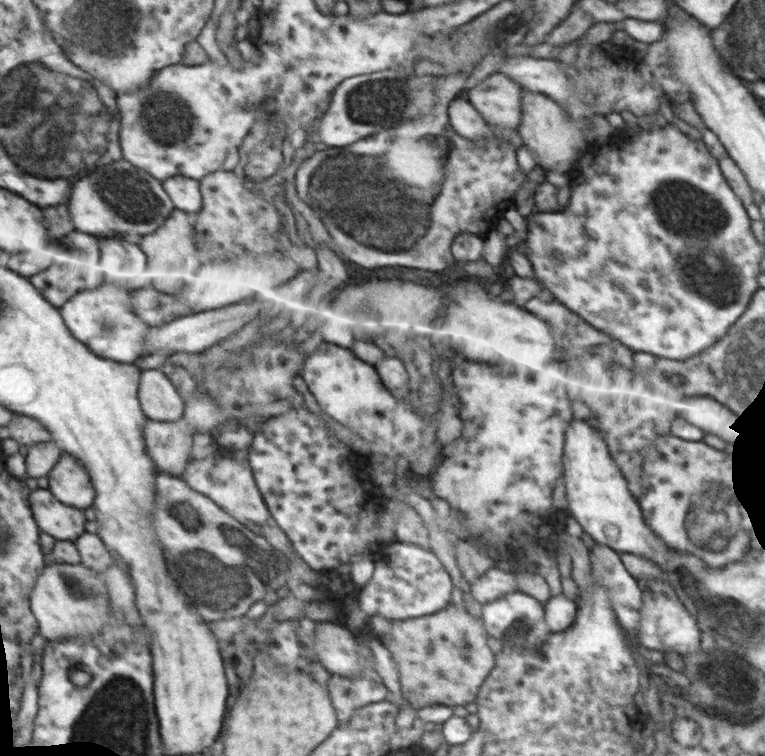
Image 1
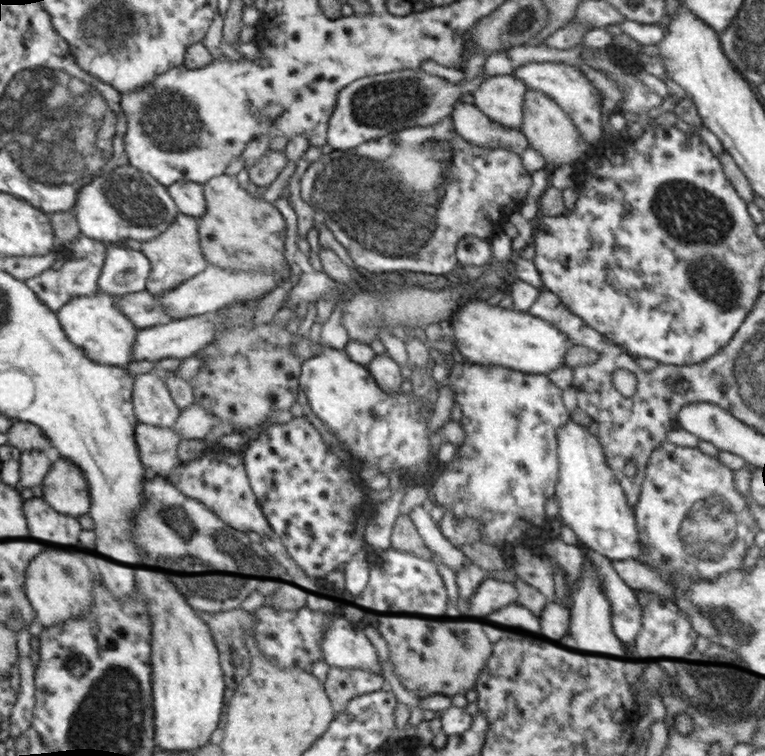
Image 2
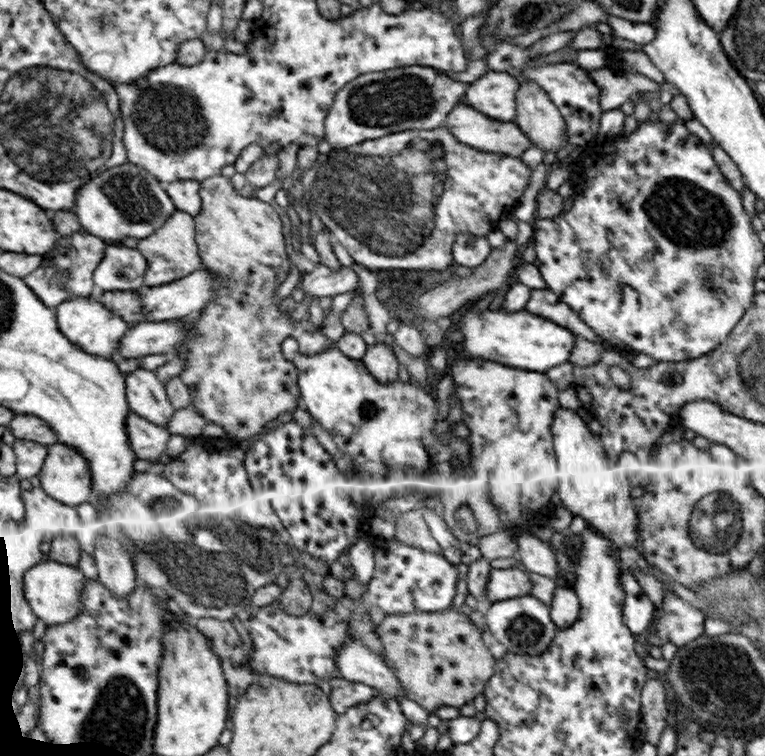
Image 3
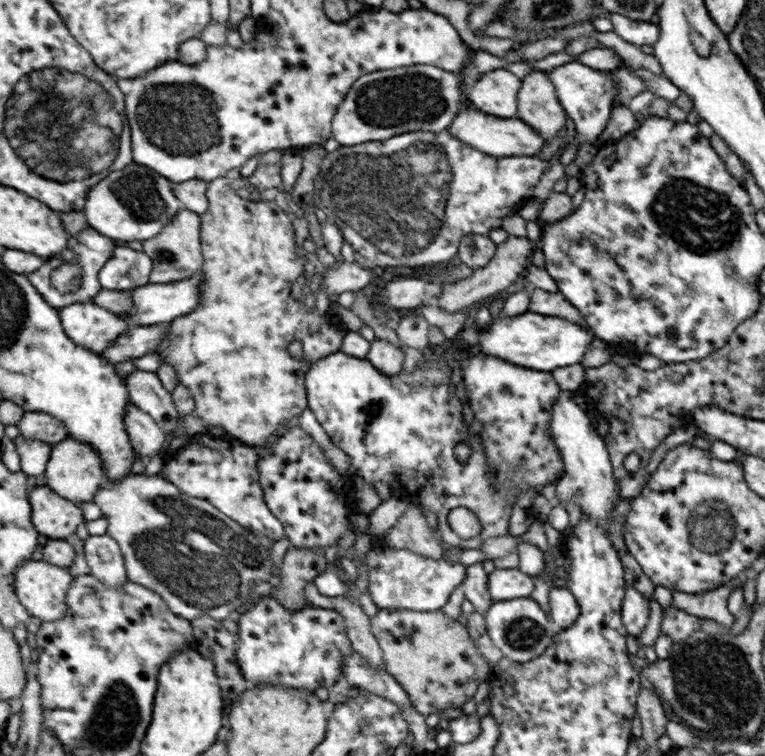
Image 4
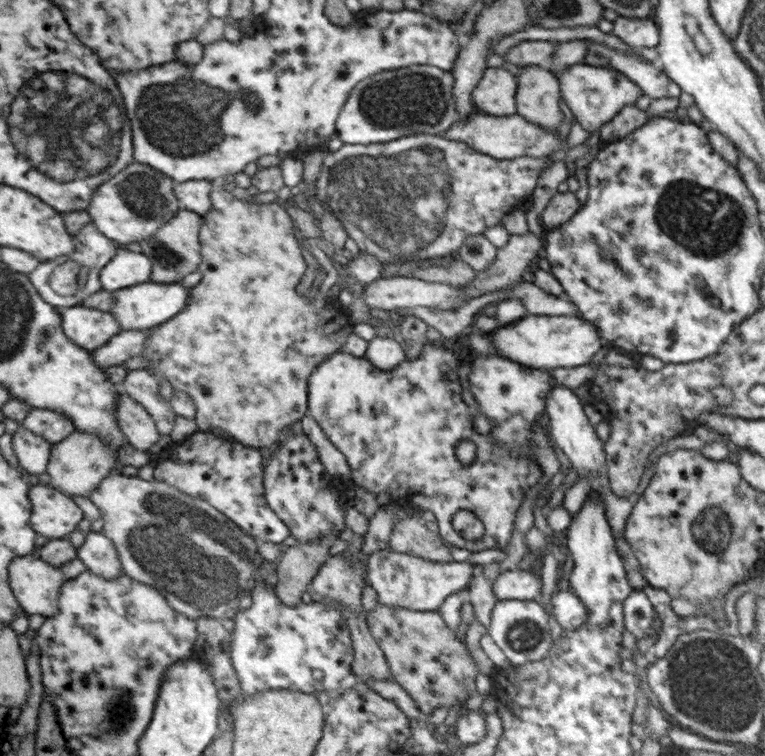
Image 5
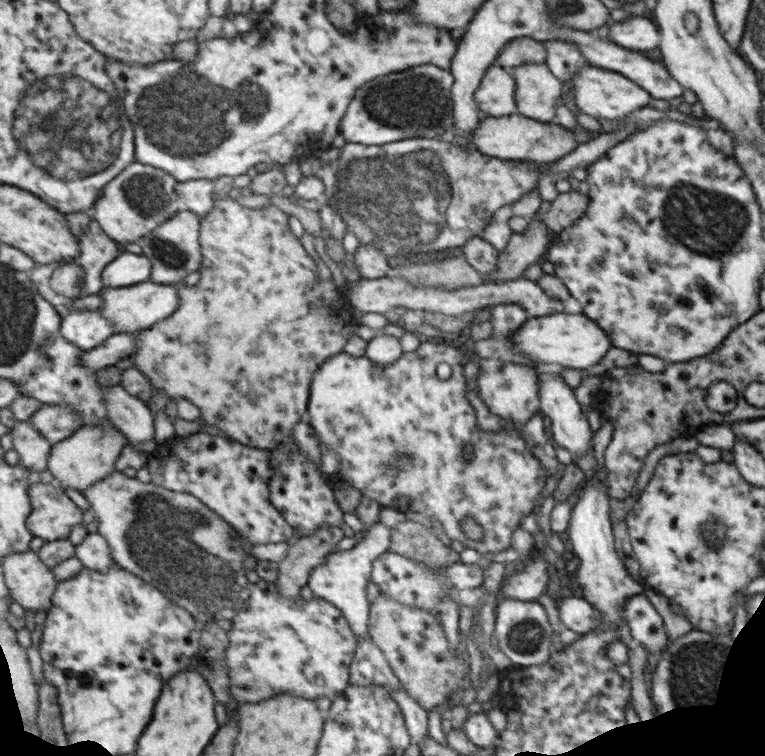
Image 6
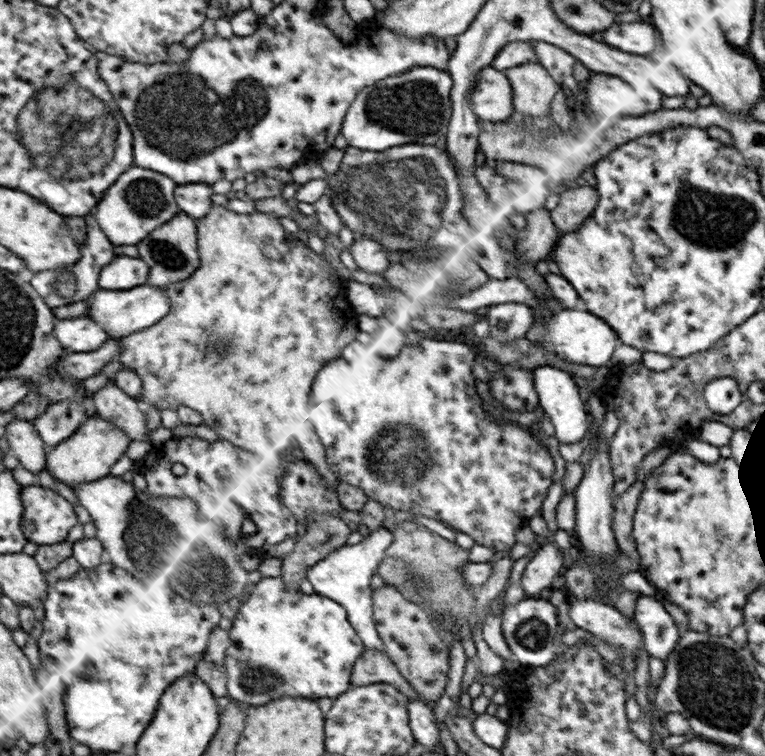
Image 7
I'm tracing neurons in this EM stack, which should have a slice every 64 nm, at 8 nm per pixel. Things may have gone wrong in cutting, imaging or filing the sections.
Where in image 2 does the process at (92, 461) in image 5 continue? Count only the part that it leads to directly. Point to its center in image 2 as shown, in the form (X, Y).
(66, 489)

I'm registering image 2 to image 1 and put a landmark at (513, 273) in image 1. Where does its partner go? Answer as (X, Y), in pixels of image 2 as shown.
(517, 277)

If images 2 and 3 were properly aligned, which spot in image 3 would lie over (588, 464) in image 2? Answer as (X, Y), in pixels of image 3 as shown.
(584, 458)

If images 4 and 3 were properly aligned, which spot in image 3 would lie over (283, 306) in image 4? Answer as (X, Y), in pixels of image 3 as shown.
(278, 306)

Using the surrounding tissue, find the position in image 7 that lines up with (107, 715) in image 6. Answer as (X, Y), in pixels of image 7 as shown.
(110, 712)

